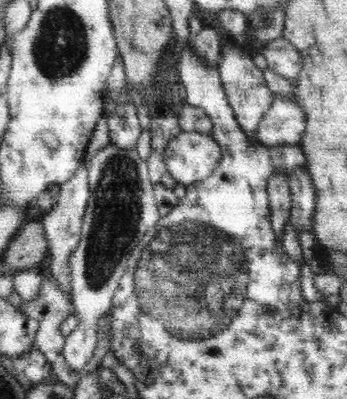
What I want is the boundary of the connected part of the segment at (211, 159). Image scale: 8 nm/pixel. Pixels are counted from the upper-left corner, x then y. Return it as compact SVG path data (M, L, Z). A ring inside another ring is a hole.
M181 131L164 149L166 172L184 186L205 180L220 159L222 148L218 142L212 135L196 131Z

